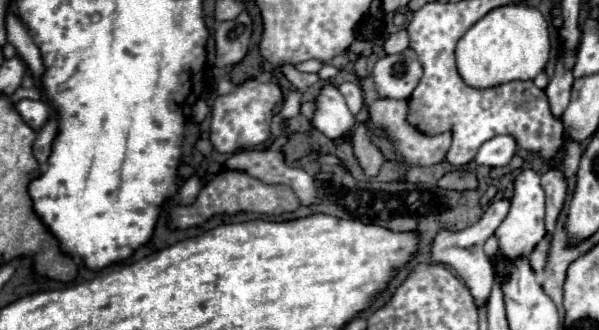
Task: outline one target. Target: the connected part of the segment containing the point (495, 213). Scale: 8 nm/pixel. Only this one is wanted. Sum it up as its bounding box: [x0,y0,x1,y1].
[432,198,510,308]

